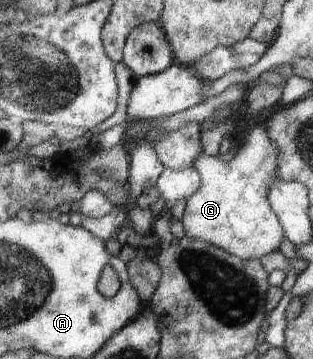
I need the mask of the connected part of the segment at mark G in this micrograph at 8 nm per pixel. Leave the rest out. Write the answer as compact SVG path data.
M264 121L250 130L246 142L238 149L233 159L224 162L220 156L203 154L194 166L202 175L202 186L187 200L182 217L181 223L185 226L186 236L209 242L242 259L261 259L271 252L278 251L286 234L269 199L271 186L279 174L278 155L281 155L279 148L268 134Z

